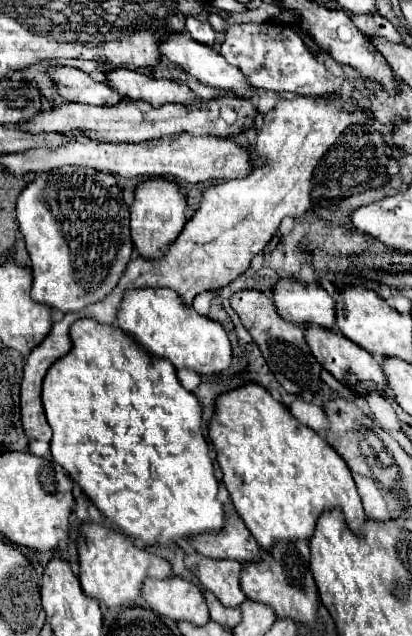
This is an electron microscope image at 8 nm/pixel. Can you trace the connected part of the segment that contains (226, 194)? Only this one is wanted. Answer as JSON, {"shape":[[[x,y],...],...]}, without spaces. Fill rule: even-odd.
{"shape":[[[278,95],[274,109],[262,115],[262,125],[256,133],[256,143],[250,149],[252,157],[258,157],[258,159],[254,159],[254,165],[252,165],[248,177],[226,179],[218,185],[208,187],[202,193],[202,199],[200,199],[196,213],[184,225],[182,233],[170,245],[170,249],[164,257],[160,257],[160,259],[134,257],[128,263],[120,283],[116,285],[114,293],[110,293],[110,297],[106,297],[106,299],[98,301],[98,305],[90,305],[82,311],[66,313],[58,323],[54,323],[48,337],[30,353],[30,357],[26,359],[26,365],[24,365],[24,379],[22,379],[22,387],[20,387],[22,425],[24,425],[26,435],[30,439],[40,439],[40,441],[52,439],[52,429],[46,423],[46,415],[44,415],[44,407],[42,407],[42,399],[40,399],[42,381],[46,377],[46,371],[54,365],[54,361],[58,361],[60,357],[64,357],[72,349],[72,339],[70,339],[68,331],[70,331],[70,325],[76,319],[92,317],[102,325],[114,325],[126,289],[168,287],[168,289],[178,293],[178,297],[182,299],[184,305],[192,305],[192,301],[198,293],[222,289],[230,281],[234,281],[238,275],[242,275],[250,267],[252,257],[262,253],[264,247],[270,243],[270,239],[278,231],[284,217],[296,219],[296,217],[300,217],[308,211],[328,209],[332,203],[338,203],[338,201],[342,201],[350,195],[364,193],[368,189],[384,187],[390,179],[390,175],[388,175],[390,155],[386,151],[388,145],[384,141],[384,135],[374,133],[372,123],[374,123],[372,111],[360,109],[360,107],[356,109],[356,101],[352,97],[344,97],[344,95],[320,95],[320,97],[296,95],[296,97],[288,99],[288,97]]]}

